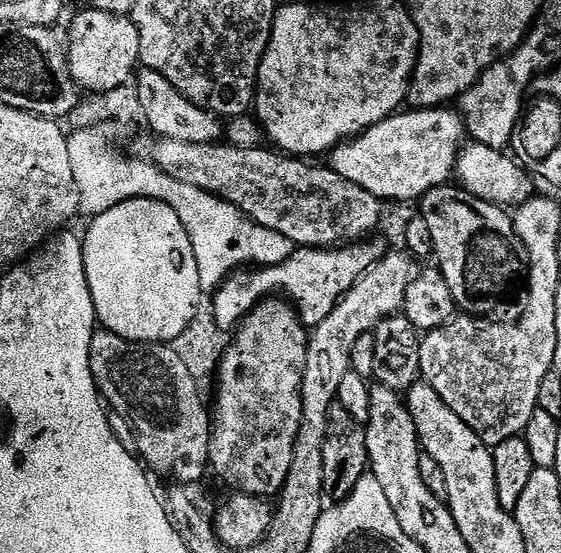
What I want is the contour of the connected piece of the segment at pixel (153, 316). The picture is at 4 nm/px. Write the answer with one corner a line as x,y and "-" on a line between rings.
133,198
116,204
116,208
108,208
108,212
97,215
91,222
94,223
90,231
82,238
82,251
97,321
129,342
170,344
188,328
198,306
204,302
200,268
196,268
196,252
192,252
192,240
180,216
160,200

